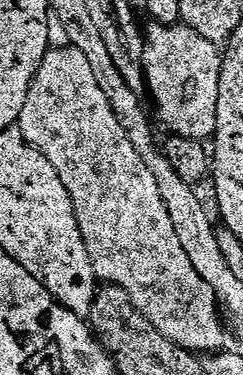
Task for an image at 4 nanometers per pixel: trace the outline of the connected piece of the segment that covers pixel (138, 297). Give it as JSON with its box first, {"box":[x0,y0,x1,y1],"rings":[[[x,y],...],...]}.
{"box":[18,46,224,345],"rings":[[[73,46],[49,47],[26,94],[26,102],[20,111],[18,132],[27,144],[32,144],[40,151],[45,161],[48,159],[49,166],[56,171],[55,179],[66,186],[97,277],[120,288],[136,309],[177,345],[187,345],[192,332],[204,332],[204,340],[208,344],[218,343],[224,332],[216,325],[216,294],[198,274],[198,270],[194,270],[194,262],[190,262],[186,254],[180,241],[180,232],[170,218],[170,210],[152,173],[139,170],[132,176],[128,155],[131,157],[134,149],[128,143],[128,135],[124,133],[102,86],[98,86],[98,78],[94,78],[94,66],[87,52]]]}

